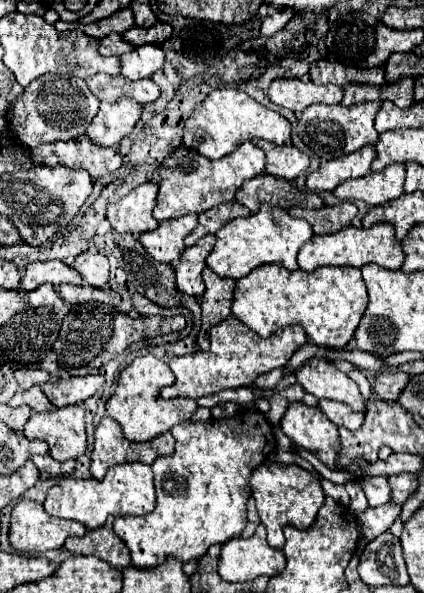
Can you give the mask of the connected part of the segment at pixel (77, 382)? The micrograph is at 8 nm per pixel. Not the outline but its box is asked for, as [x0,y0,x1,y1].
[42,374,104,406]

